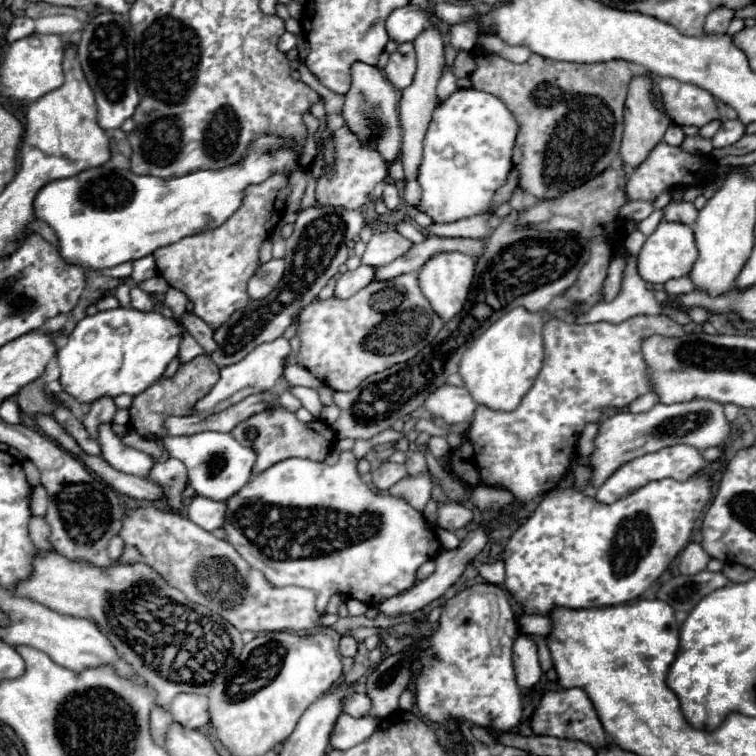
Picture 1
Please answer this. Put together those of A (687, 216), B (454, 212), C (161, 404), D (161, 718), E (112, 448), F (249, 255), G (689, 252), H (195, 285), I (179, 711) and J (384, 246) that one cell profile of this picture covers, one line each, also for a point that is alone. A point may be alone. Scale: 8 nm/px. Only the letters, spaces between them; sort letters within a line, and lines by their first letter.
A
B
C
D
E
F H
G
I
J

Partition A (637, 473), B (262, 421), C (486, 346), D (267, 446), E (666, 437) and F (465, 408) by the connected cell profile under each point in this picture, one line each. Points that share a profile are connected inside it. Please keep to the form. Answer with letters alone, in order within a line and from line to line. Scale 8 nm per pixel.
A
B D
C
E
F

